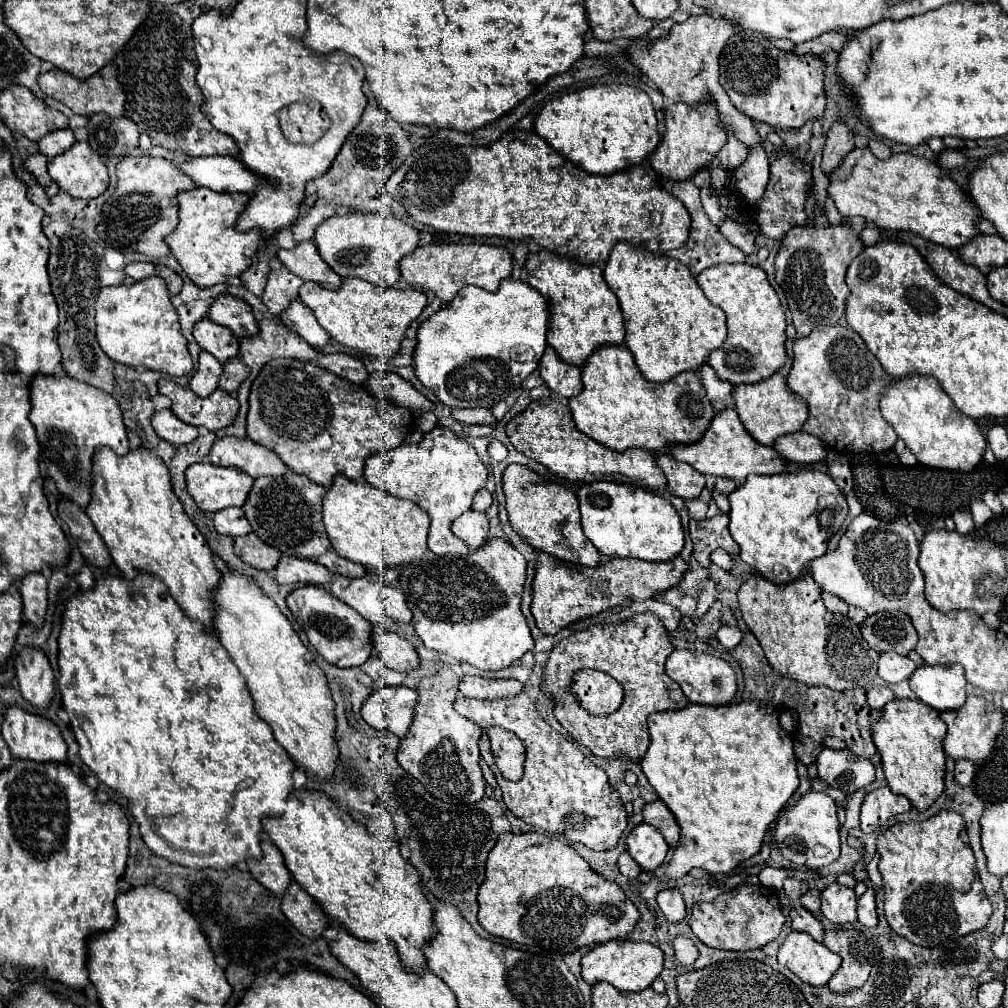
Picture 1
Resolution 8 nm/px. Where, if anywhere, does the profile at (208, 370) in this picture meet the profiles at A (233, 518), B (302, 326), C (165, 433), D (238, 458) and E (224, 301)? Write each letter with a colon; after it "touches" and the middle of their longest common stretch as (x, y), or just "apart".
A: apart
B: apart
C: apart
D: apart
E: apart

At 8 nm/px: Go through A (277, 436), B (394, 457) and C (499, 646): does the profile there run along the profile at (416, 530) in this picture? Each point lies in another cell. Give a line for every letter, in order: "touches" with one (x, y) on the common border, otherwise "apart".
A: touches (345, 477)
B: touches (407, 499)
C: touches (414, 561)

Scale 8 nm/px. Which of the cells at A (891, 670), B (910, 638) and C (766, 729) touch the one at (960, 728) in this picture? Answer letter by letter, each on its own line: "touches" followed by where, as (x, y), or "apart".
A: apart
B: apart
C: apart

